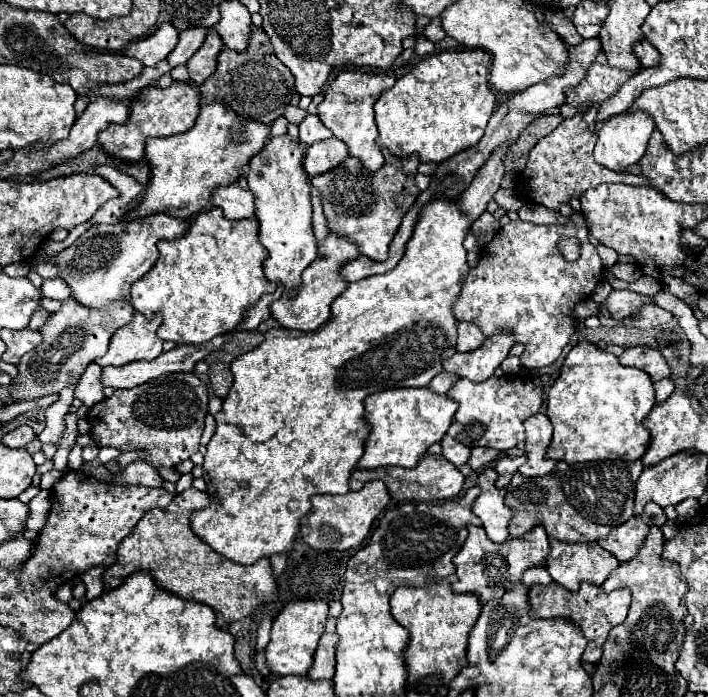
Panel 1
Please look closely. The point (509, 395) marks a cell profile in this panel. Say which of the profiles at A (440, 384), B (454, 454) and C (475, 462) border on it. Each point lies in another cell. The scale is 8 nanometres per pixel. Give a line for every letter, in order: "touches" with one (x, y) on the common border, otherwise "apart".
A: touches (451, 386)
B: touches (458, 441)
C: touches (488, 447)

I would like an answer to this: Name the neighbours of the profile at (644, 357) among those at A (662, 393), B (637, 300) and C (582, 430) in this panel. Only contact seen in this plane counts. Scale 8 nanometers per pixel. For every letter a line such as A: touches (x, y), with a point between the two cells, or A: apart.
A: touches (661, 379)
B: apart
C: touches (638, 368)

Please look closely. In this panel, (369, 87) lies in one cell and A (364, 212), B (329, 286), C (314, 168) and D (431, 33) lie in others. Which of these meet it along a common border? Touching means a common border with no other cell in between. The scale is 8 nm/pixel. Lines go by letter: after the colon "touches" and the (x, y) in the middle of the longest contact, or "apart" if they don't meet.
A: touches (365, 166)
B: apart
C: touches (342, 141)
D: apart

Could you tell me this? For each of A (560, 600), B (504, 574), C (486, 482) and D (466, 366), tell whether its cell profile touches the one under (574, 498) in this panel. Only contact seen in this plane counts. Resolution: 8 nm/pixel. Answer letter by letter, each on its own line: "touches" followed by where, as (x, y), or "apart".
A: apart
B: touches (531, 529)
C: touches (510, 515)
D: apart

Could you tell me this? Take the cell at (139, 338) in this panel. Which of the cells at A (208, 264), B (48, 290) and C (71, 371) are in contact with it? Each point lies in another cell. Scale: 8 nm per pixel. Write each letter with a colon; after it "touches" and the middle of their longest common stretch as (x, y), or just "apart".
A: touches (151, 318)
B: apart
C: touches (113, 334)

